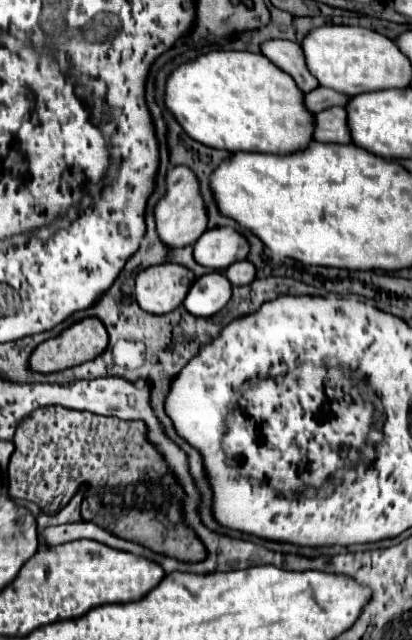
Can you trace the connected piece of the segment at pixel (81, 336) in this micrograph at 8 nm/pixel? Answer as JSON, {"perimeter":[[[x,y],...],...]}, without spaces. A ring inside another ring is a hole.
{"perimeter":[[[88,317],[88,319],[82,319],[82,321],[74,323],[74,325],[72,325],[70,329],[66,329],[62,335],[40,343],[40,345],[32,351],[28,367],[30,367],[32,371],[38,371],[38,373],[62,371],[62,369],[66,369],[66,367],[82,365],[82,363],[86,363],[86,361],[96,359],[96,357],[106,349],[106,345],[108,345],[106,327],[104,327],[96,317]]]}

